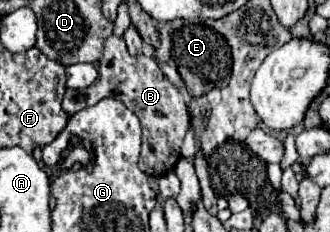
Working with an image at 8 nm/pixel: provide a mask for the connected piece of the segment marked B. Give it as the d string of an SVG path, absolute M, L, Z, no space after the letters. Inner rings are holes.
M112 34L104 42L104 54L98 62L98 78L86 90L66 90L62 108L68 116L78 114L78 110L98 104L102 98L118 98L128 110L132 110L142 124L142 152L138 168L148 176L164 176L176 168L180 160L180 146L184 142L186 130L190 128L188 106L180 90L164 76L154 58L144 54L132 56L120 36Z

